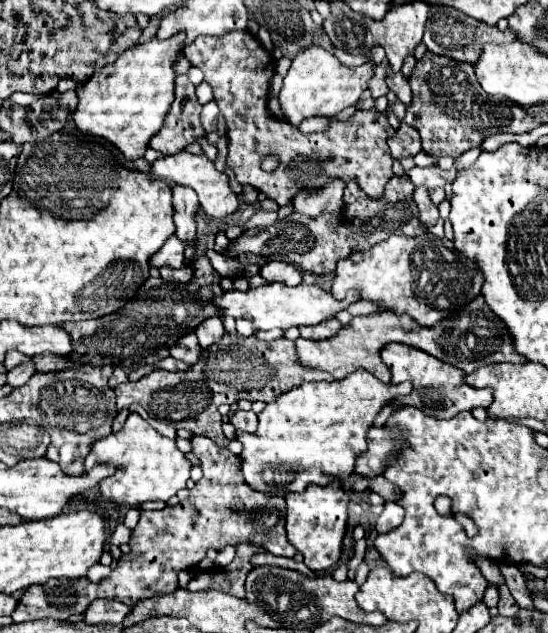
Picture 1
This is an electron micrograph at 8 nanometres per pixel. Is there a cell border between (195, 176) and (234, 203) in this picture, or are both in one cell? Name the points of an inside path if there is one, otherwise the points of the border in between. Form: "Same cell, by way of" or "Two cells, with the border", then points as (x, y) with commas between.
Same cell, by way of (198, 187), (202, 197)

